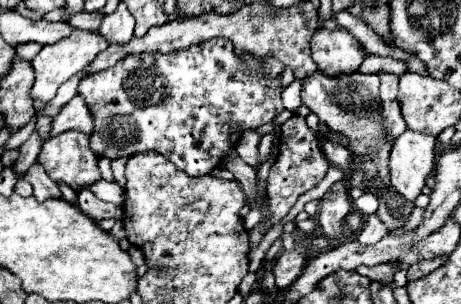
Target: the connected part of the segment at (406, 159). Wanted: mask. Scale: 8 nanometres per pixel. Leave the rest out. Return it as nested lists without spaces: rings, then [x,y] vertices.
[[[404,130],[390,150],[392,186],[410,202],[422,192],[426,178],[436,166],[436,136],[420,130]]]

